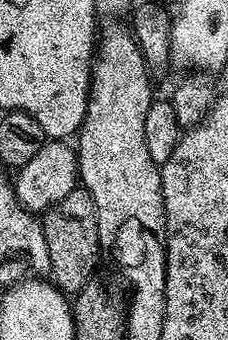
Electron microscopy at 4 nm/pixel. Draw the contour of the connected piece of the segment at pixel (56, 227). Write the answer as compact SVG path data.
M77 188L70 192L70 196L62 196L58 204L43 211L42 221L46 236L46 249L50 252L51 277L65 295L75 296L80 293L80 289L87 282L93 281L92 272L96 268L96 261L102 258L98 236L98 216L90 192Z

